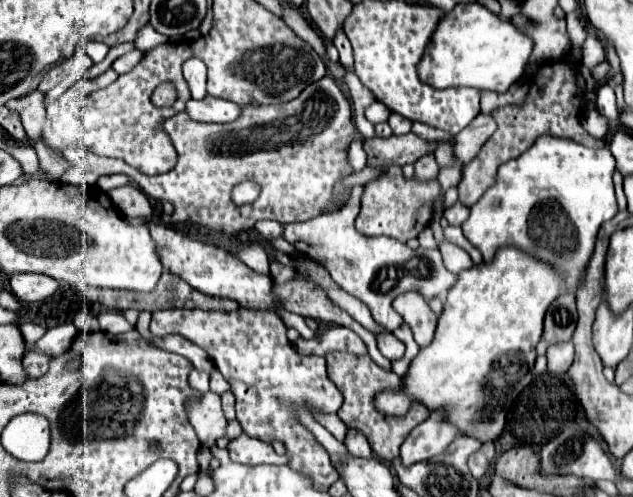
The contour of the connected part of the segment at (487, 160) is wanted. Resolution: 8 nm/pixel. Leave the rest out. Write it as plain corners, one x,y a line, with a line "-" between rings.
581,48
571,50
561,62
539,66
537,72
529,80
529,92
523,104
509,104
509,106
495,108
491,112
497,122
497,130
483,144
477,158
463,168
463,180
457,186
459,202
463,206
473,206
485,194
485,190
489,190
489,186
495,184
497,168
521,156
543,134
571,138
575,142
581,142
583,146
593,146
593,148
605,146
605,140
593,138
581,124
583,110
585,110
585,92
577,84
579,66
581,66

